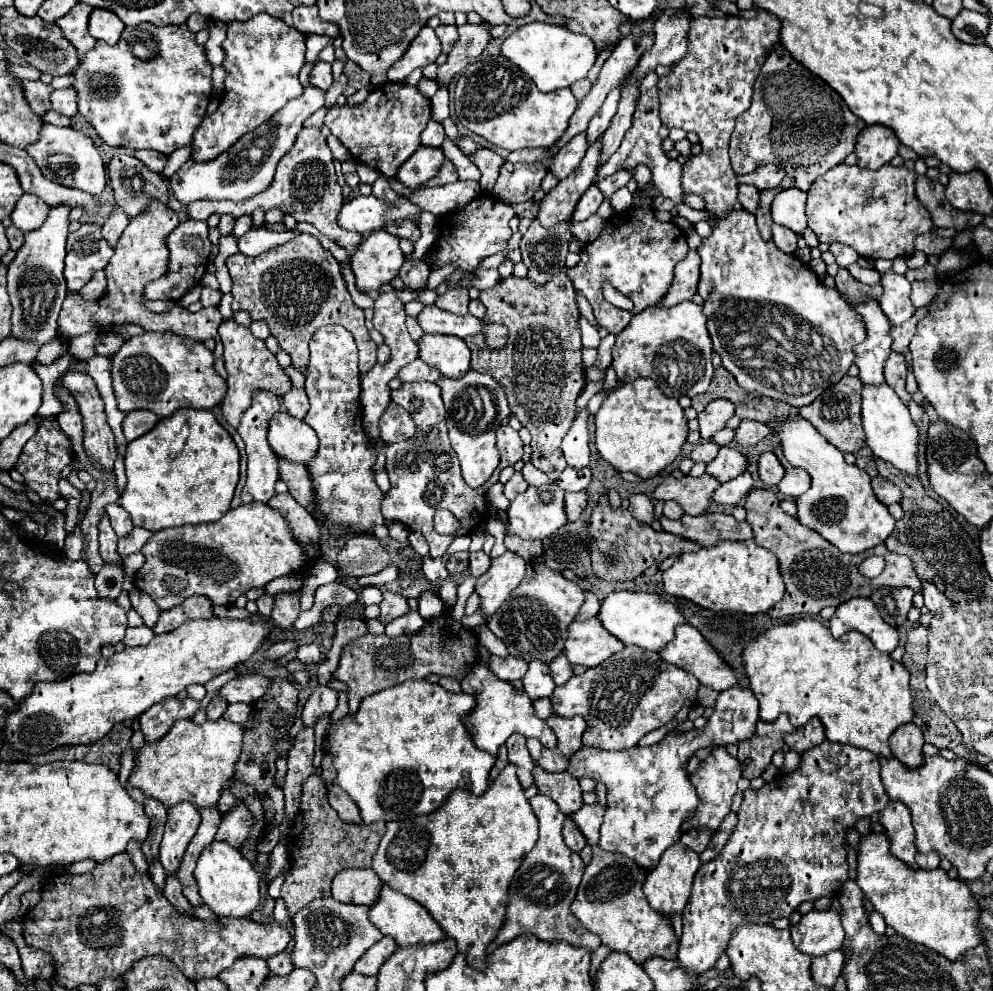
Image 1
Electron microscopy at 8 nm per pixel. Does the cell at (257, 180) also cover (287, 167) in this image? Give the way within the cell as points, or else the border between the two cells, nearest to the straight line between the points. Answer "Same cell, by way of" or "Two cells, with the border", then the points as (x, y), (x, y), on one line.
Two cells, with the border (186, 206), (190, 202), (205, 199), (243, 202), (265, 191), (272, 183), (278, 162), (292, 149), (296, 136), (303, 127)

